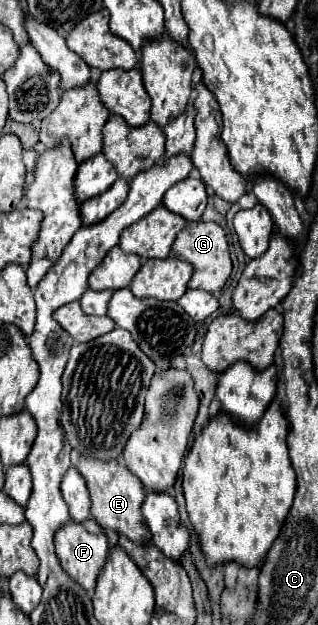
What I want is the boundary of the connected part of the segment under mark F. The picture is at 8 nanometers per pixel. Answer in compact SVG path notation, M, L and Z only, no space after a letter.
M86 519L82 523L68 521L66 525L62 525L56 531L54 545L56 545L56 555L60 559L62 569L74 581L78 581L88 593L92 593L94 591L94 585L96 585L96 579L98 579L98 573L100 573L102 565L106 563L108 551L110 551L110 545L108 545L108 539L104 535L104 529L94 519Z

